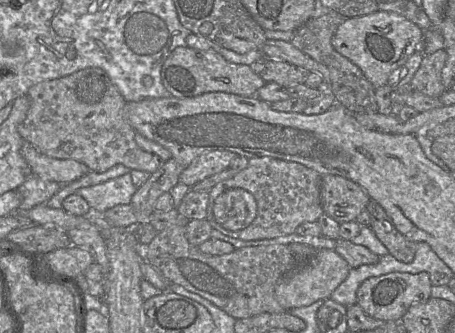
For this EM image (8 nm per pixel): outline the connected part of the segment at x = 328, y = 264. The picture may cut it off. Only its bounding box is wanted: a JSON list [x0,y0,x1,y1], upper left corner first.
[275,249,350,311]

